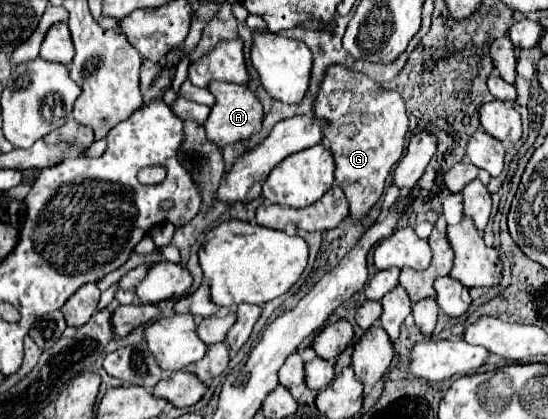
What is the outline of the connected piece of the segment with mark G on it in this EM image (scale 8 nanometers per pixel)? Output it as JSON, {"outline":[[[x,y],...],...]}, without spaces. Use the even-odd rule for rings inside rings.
{"outline":[[[335,65],[321,83],[313,111],[317,117],[329,121],[323,145],[333,153],[337,165],[335,185],[347,197],[349,217],[353,221],[363,221],[383,195],[385,179],[403,153],[407,133],[405,103],[399,93],[381,89],[367,75]]]}

